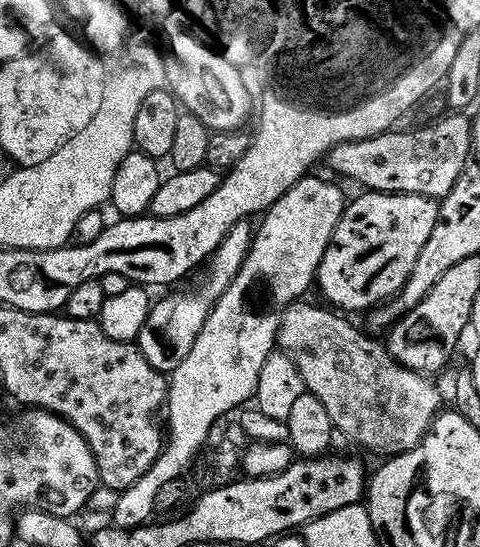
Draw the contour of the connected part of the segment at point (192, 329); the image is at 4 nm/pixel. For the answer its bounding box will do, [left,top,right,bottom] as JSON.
[136,220,254,375]

